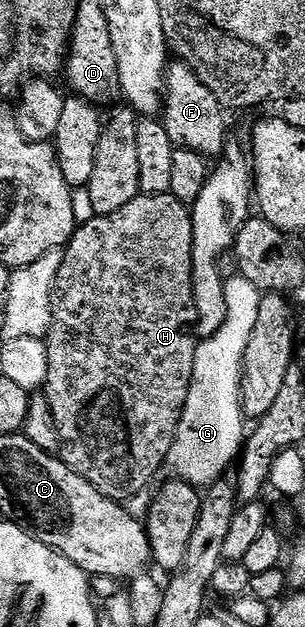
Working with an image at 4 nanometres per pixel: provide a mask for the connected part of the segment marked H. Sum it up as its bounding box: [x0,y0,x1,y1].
[42,194,198,504]

